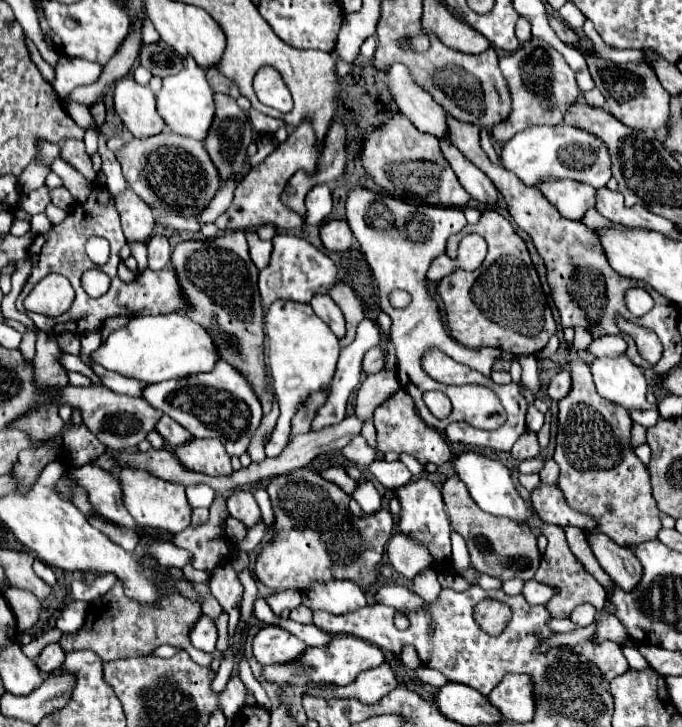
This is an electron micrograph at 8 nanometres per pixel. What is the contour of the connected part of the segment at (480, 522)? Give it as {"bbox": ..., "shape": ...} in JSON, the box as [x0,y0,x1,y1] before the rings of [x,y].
{"bbox":[443,477,541,581],"shape":[[[449,477],[443,483],[443,501],[447,507],[451,527],[465,539],[471,555],[471,563],[477,571],[499,577],[503,581],[515,577],[523,581],[533,579],[541,563],[541,553],[537,547],[537,535],[529,527],[523,527],[523,523],[511,523],[511,519],[503,519],[479,511],[471,495],[467,495],[467,487],[459,477]]]}

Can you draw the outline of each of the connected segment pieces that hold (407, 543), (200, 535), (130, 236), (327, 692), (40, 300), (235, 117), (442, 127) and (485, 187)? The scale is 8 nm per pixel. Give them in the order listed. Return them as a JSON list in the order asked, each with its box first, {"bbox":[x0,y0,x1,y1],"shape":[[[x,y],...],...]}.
[{"bbox":[387,531,451,579],"shape":[[[397,531],[389,545],[387,545],[389,563],[393,559],[393,569],[403,575],[405,579],[413,579],[419,571],[433,569],[435,573],[451,573],[451,561],[449,559],[435,559],[423,543],[419,543],[415,537],[405,537],[401,531]]]},{"bbox":[173,495,231,571],"shape":[[[217,495],[211,505],[211,517],[207,525],[201,525],[199,529],[187,527],[185,531],[177,533],[173,543],[177,547],[183,547],[193,553],[193,567],[201,571],[213,571],[221,561],[225,561],[231,555],[231,543],[225,541],[219,533],[219,523],[223,517],[227,517],[225,497]]]},{"bbox":[115,189,155,243],"shape":[[[131,189],[115,197],[117,211],[121,215],[121,227],[129,243],[147,243],[155,229],[155,215]]]},{"bbox":[303,663,397,705],"shape":[[[383,663],[379,667],[373,667],[371,671],[363,671],[363,675],[359,675],[359,679],[355,679],[355,683],[349,683],[347,687],[333,689],[333,685],[321,685],[305,691],[303,697],[313,695],[321,699],[357,699],[361,703],[371,705],[371,703],[377,703],[395,687],[397,687],[397,681],[393,677],[391,667]]]},{"bbox":[23,273,75,317],"shape":[[[50,273],[33,287],[33,291],[27,295],[23,303],[27,311],[37,311],[43,315],[57,317],[71,307],[73,297],[75,293],[67,278]]]},{"bbox":[203,93,253,183],"shape":[[[217,93],[215,95],[215,103],[217,103],[217,109],[215,109],[215,119],[213,119],[213,125],[211,125],[211,131],[207,135],[207,139],[203,139],[203,147],[205,151],[211,155],[211,161],[215,163],[217,171],[219,171],[219,179],[221,183],[227,183],[227,179],[231,175],[241,175],[245,173],[245,163],[247,163],[247,147],[251,145],[253,141],[253,135],[251,135],[251,123],[245,115],[245,111],[241,111],[233,97],[229,95],[223,95],[223,93]]]},{"bbox":[387,63,447,137],"shape":[[[393,63],[387,71],[387,89],[399,111],[421,131],[435,137],[447,137],[445,111],[433,101],[429,91],[423,91],[411,73],[401,63]]]},{"bbox":[439,139,497,203],"shape":[[[439,139],[441,147],[443,147],[443,155],[447,159],[447,163],[451,163],[451,169],[455,171],[459,183],[467,189],[467,193],[477,199],[479,203],[495,203],[497,201],[497,189],[491,183],[491,179],[477,169],[459,149],[455,149],[451,143],[443,143],[443,139]]]}]

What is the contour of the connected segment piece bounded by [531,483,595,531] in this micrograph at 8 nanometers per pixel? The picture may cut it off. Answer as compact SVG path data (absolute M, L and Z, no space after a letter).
M543 485L531 493L531 503L537 511L537 515L541 517L541 521L551 523L551 525L559 525L559 527L579 527L579 529L591 529L595 527L595 521L587 515L581 515L577 511L573 511L571 507L567 507L563 493L559 487L549 487Z

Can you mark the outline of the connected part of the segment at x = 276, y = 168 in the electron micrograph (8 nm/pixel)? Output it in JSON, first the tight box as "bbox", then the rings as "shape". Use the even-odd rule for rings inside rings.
{"bbox":[215,119,317,231],"shape":[[[303,119],[301,127],[299,129],[293,129],[289,139],[277,147],[277,151],[273,151],[263,163],[251,167],[247,171],[247,175],[243,175],[243,179],[237,183],[237,189],[235,189],[235,199],[231,203],[231,207],[225,211],[225,215],[221,215],[215,223],[221,231],[225,229],[233,229],[233,231],[243,231],[243,229],[249,229],[249,227],[261,227],[261,225],[267,225],[267,223],[273,223],[277,227],[285,227],[285,229],[295,229],[295,227],[303,227],[303,219],[293,213],[291,209],[287,209],[281,201],[279,201],[279,195],[281,191],[285,189],[289,177],[303,169],[307,171],[309,175],[315,171],[315,165],[317,165],[317,147],[315,147],[315,131],[309,123],[309,119]]]}

